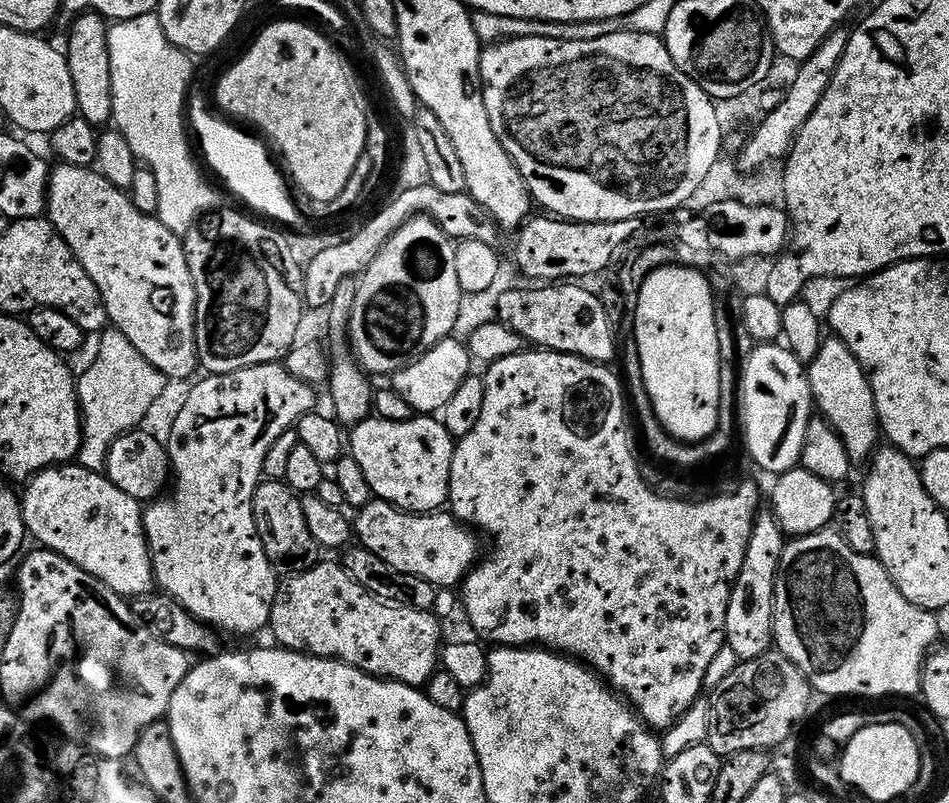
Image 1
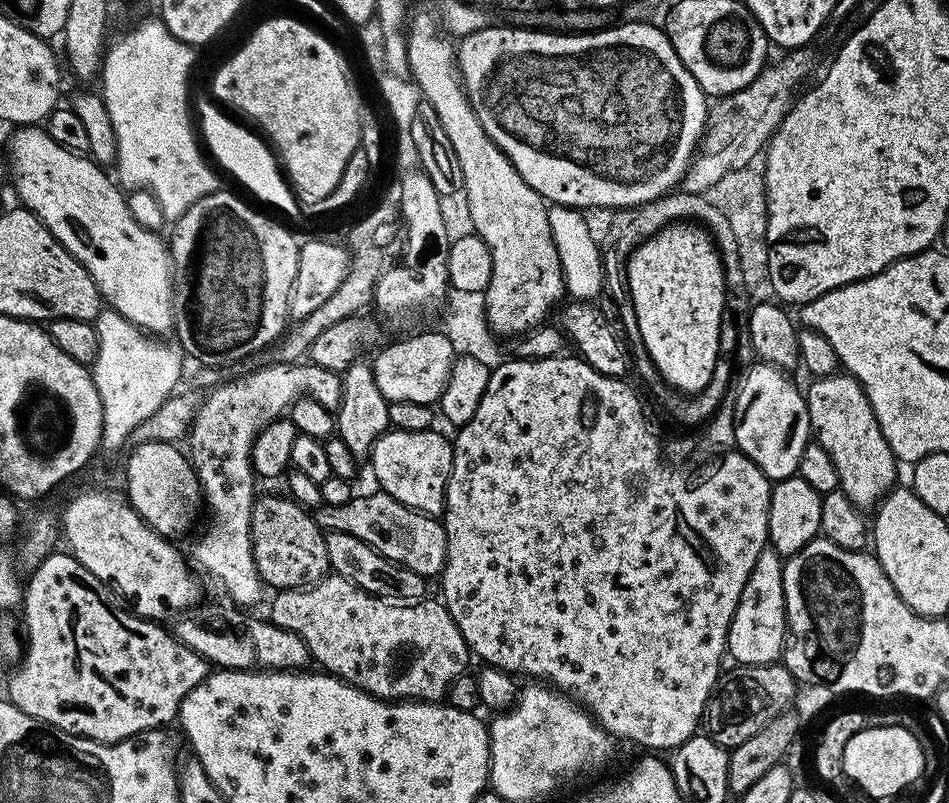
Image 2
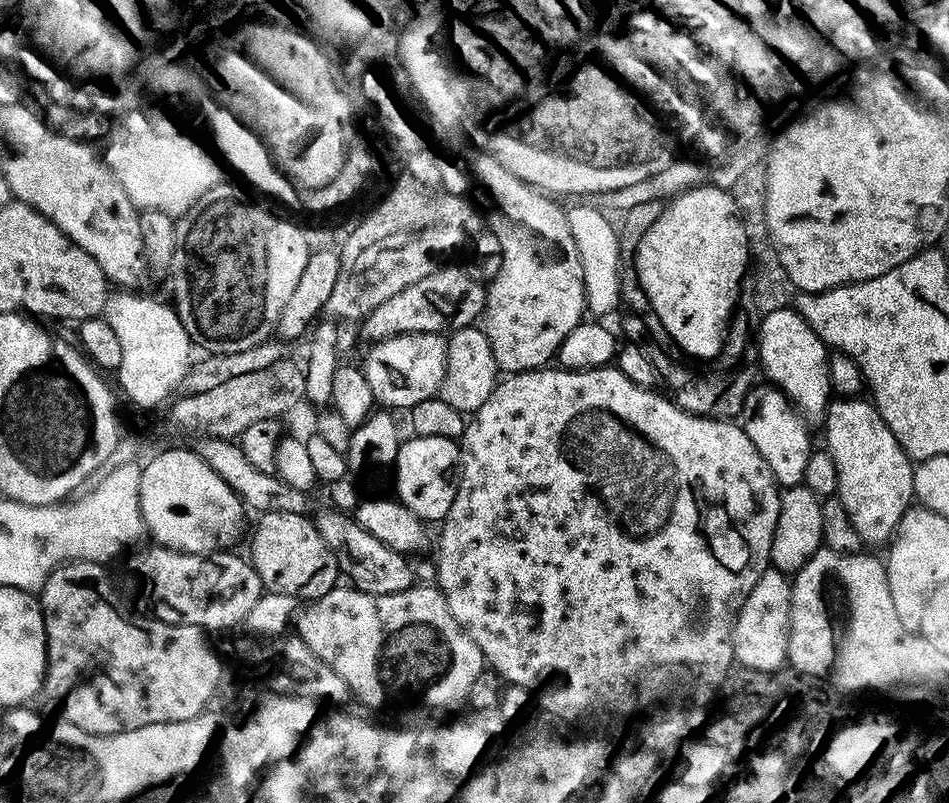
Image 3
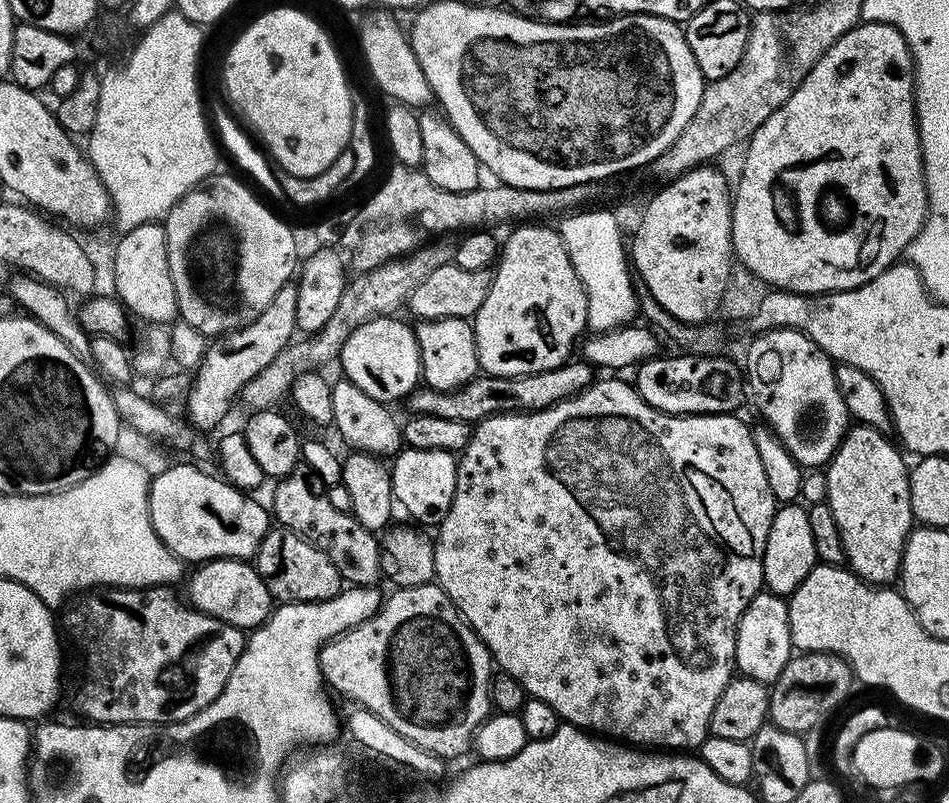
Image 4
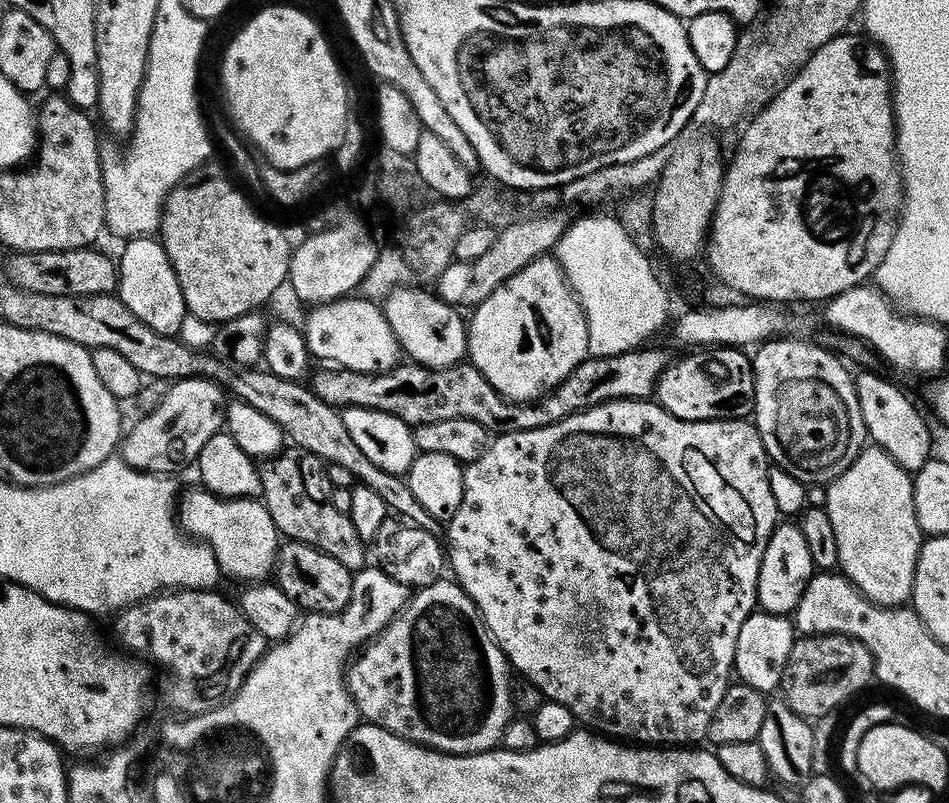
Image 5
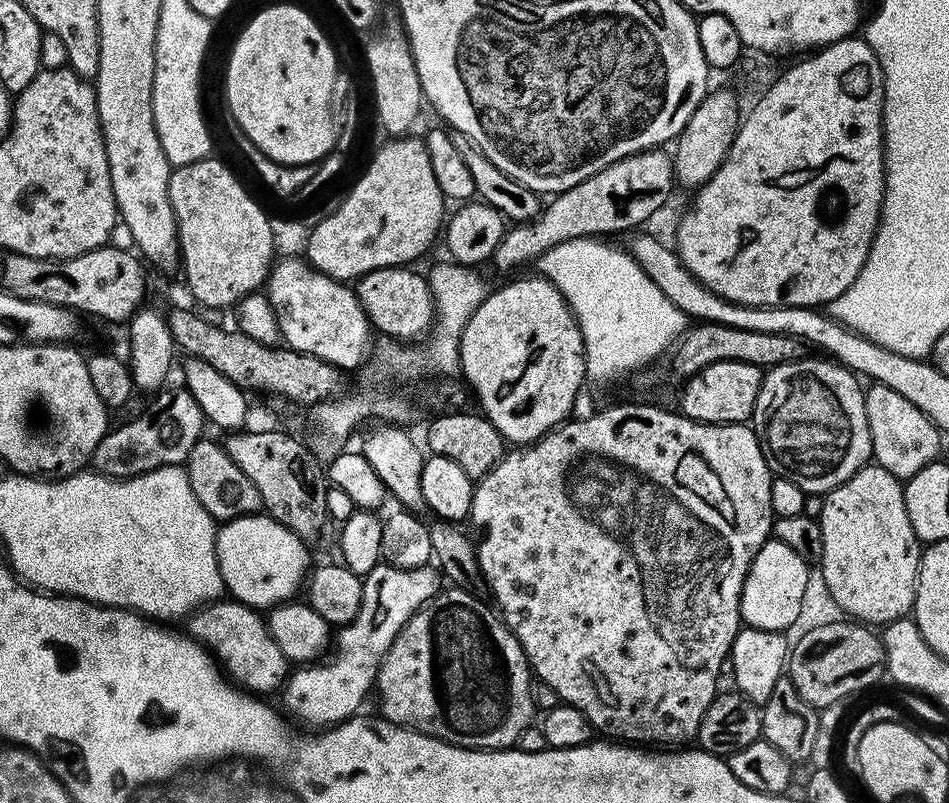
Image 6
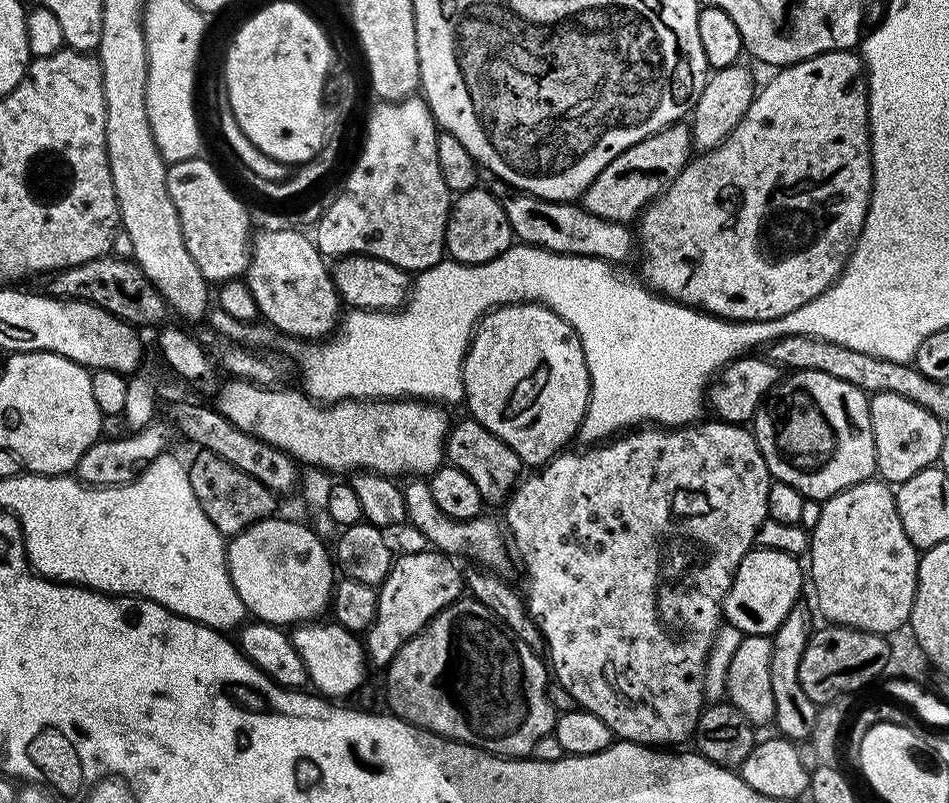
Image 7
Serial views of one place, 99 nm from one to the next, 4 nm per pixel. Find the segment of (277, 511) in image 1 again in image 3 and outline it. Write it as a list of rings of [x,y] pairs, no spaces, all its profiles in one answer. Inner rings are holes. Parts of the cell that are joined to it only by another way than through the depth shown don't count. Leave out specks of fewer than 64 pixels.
[[[266,512],[255,519],[250,563],[267,591],[293,596],[297,602],[315,602],[337,587],[336,579],[341,579],[342,573],[336,555],[304,516]]]

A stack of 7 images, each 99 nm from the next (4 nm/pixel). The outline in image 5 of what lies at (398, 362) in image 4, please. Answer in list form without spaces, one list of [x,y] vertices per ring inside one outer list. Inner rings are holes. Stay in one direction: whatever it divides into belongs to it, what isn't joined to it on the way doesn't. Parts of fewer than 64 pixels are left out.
[[[345,298],[309,307],[302,325],[305,346],[320,362],[331,362],[355,372],[387,372],[401,359],[400,345],[384,317],[384,309],[375,299]]]

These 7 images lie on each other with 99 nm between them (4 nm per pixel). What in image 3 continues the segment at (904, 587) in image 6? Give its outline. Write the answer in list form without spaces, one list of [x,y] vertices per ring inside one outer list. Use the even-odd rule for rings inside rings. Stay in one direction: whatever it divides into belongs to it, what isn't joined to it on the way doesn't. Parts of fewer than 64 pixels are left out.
[[[836,398],[823,417],[826,450],[832,455],[838,484],[836,496],[865,545],[887,545],[902,514],[913,503],[913,461],[880,417],[875,404],[861,398]]]

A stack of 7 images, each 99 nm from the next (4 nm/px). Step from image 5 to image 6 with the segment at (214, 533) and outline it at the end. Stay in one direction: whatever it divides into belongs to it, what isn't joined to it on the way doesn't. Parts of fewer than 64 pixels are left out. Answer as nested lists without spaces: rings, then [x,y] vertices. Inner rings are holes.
[[[267,514],[239,516],[223,521],[216,534],[216,557],[225,589],[230,593],[231,599],[239,600],[241,604],[249,604],[257,610],[271,610],[278,604],[291,601],[295,597],[292,595],[299,588],[301,591],[310,571],[308,548],[309,545],[298,534],[294,534],[294,530],[282,526]]]

